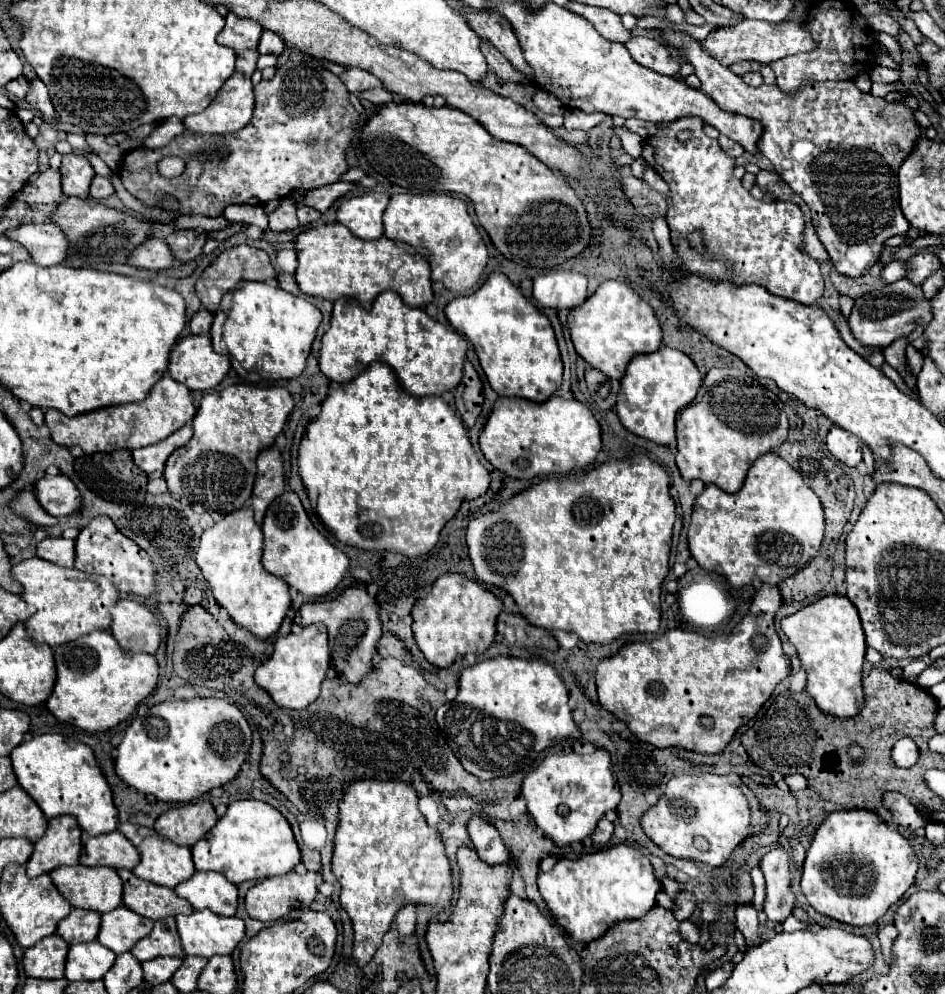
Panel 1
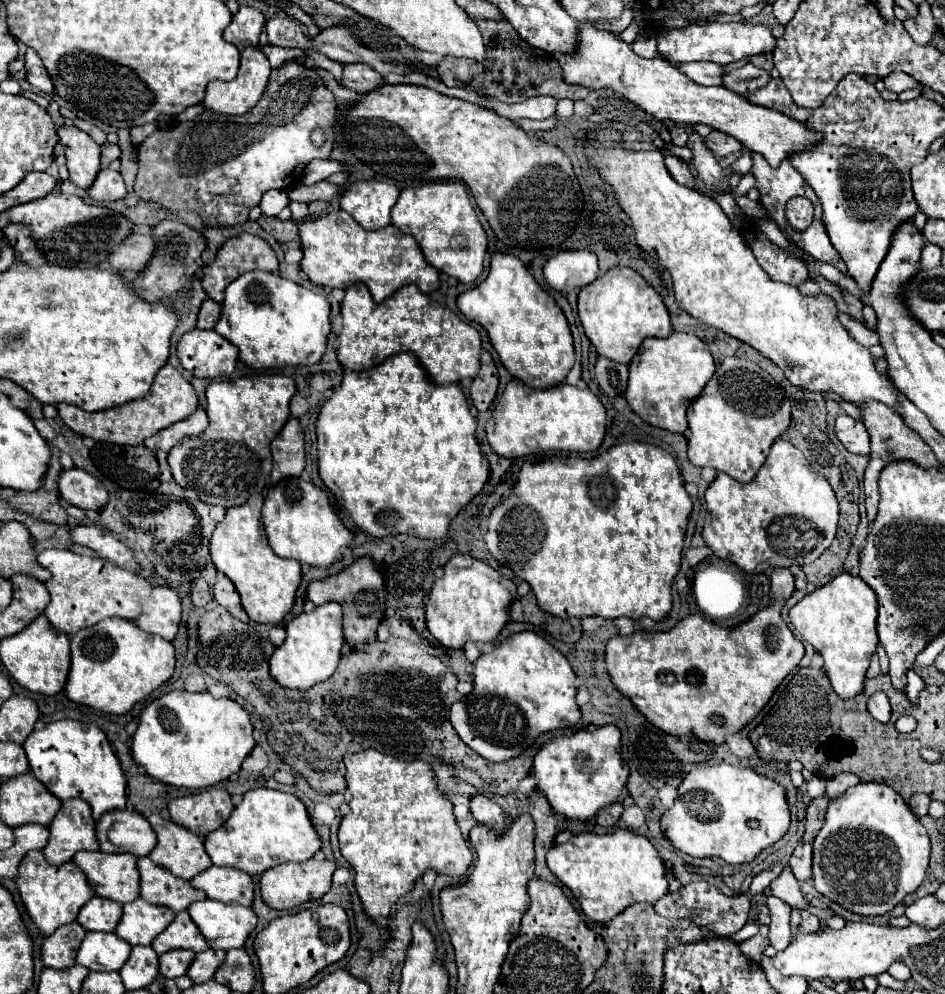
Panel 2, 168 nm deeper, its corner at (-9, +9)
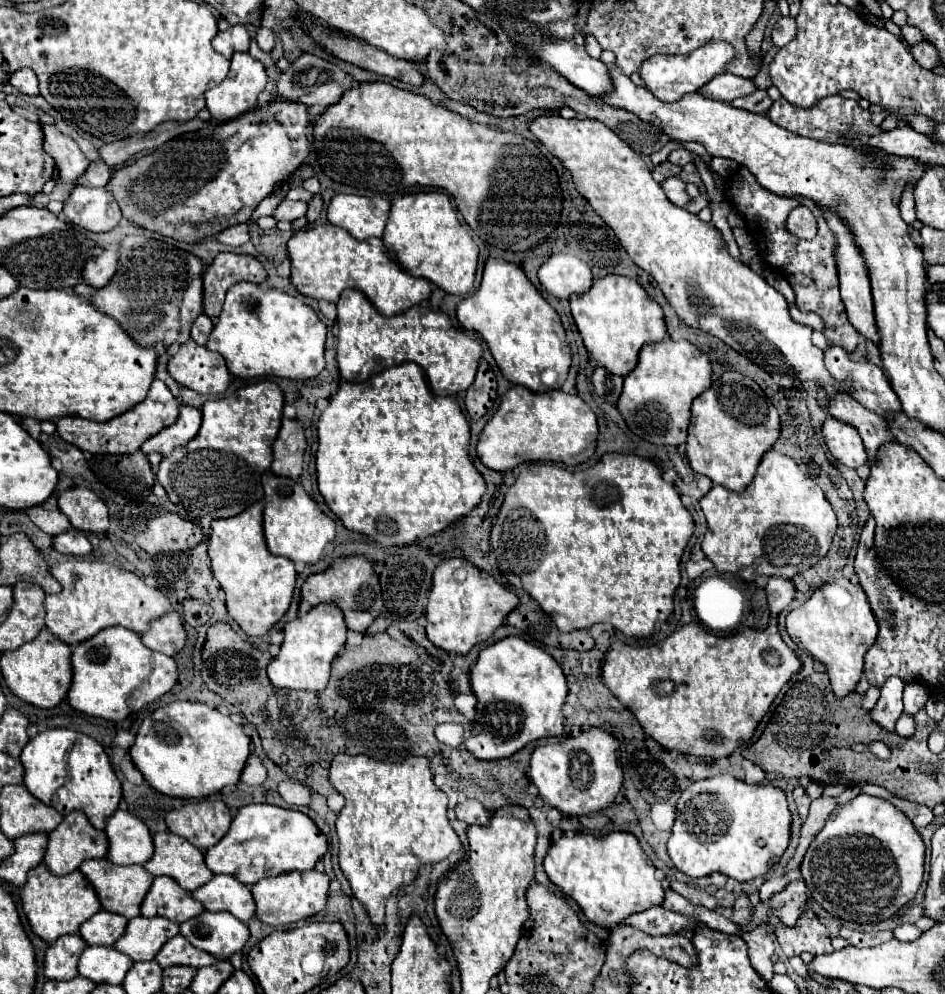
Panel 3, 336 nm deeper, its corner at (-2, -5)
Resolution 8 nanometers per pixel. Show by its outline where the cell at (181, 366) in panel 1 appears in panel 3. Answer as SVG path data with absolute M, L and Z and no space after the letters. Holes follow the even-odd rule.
M187 340L169 360L169 374L185 388L199 394L221 394L229 388L231 374L221 354Z

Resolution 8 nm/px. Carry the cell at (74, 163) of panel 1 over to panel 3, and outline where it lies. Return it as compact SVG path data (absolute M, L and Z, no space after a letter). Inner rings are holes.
M41 124L43 130L43 150L55 160L61 184L49 194L49 200L65 200L75 188L75 180L87 170L89 160L79 150L77 142L61 134L53 124Z

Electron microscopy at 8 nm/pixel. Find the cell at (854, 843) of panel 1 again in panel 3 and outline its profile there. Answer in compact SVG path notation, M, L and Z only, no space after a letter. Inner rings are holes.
M859 794L851 802L839 804L827 818L825 828L813 838L803 858L801 872L813 900L829 914L869 924L891 918L915 898L923 880L923 866L925 844L911 820L887 800Z

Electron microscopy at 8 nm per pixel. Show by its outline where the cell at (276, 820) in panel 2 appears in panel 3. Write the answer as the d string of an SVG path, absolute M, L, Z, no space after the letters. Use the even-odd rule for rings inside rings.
M247 804L239 808L229 832L205 852L205 864L213 874L231 874L239 882L253 886L261 878L279 876L291 870L311 870L325 852L327 838L307 814L271 804Z

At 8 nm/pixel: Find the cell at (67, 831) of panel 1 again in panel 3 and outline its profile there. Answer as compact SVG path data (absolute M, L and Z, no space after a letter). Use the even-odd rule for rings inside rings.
M75 810L69 812L63 822L49 834L49 846L47 846L47 854L45 854L45 864L47 868L57 874L71 874L75 872L83 860L91 860L91 858L105 858L107 856L107 836L105 832L97 830L83 812Z

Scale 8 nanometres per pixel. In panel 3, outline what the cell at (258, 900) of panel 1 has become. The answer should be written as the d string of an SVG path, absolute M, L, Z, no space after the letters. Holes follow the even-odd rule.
M317 870L285 872L275 878L265 878L251 888L257 904L257 918L269 926L287 926L291 922L299 922L321 912L327 902L327 890L329 890L329 876Z

